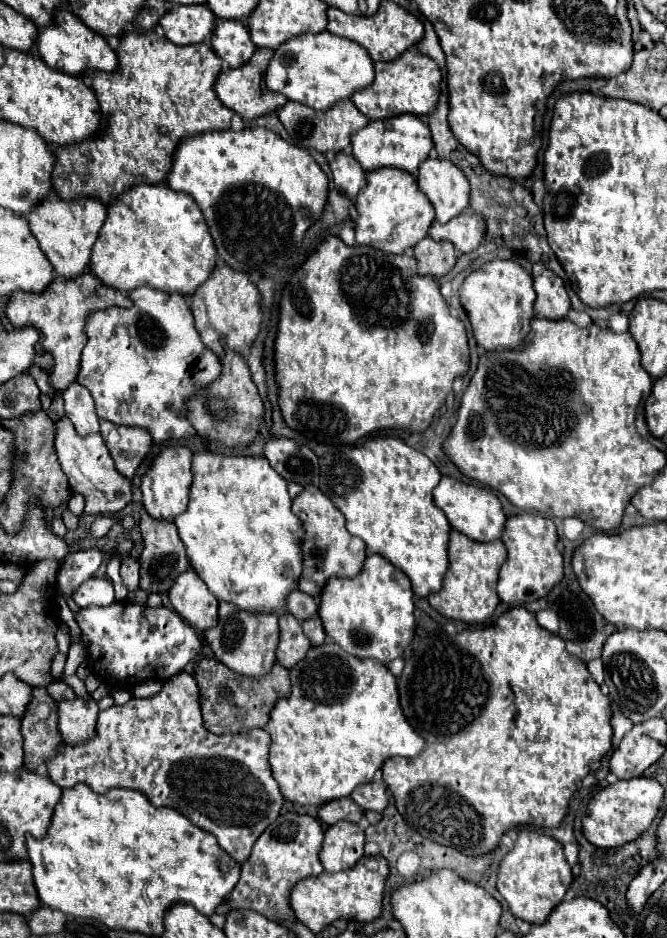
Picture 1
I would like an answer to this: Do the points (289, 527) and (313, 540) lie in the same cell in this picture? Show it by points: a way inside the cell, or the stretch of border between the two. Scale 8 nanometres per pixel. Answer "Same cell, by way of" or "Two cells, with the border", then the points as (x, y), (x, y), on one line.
Two cells, with the border (293, 500), (292, 511), (298, 516), (303, 527), (303, 536), (301, 536), (302, 574), (298, 579), (297, 588)

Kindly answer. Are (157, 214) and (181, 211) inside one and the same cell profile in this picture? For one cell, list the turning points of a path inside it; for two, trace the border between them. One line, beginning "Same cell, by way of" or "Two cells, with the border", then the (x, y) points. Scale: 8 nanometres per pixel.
Same cell, by way of (169, 210)

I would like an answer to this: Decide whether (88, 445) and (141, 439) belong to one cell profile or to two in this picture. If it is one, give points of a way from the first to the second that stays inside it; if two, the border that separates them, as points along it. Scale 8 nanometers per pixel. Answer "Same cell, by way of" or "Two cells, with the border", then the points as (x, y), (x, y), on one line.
Two cells, with the border (107, 445), (110, 455), (114, 460), (114, 467), (116, 467), (116, 471), (118, 471), (120, 475), (126, 477), (126, 479), (131, 480)

